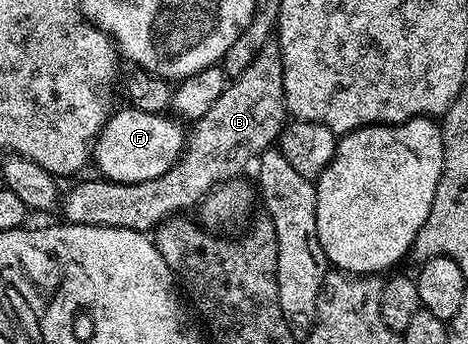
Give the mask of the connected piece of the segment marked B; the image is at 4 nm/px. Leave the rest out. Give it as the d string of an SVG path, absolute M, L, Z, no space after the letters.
M268 46L252 58L252 66L244 74L227 83L224 94L208 114L193 121L182 157L160 178L139 184L111 184L105 178L82 180L60 200L61 219L67 224L112 226L124 230L149 233L157 229L171 214L197 205L205 196L226 180L241 177L246 167L281 137L288 123L284 98L284 62L282 49Z

